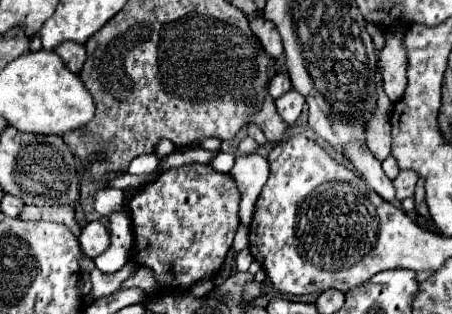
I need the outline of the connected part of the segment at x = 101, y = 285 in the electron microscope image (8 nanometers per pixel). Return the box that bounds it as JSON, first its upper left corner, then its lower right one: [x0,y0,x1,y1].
[91,261,137,297]

